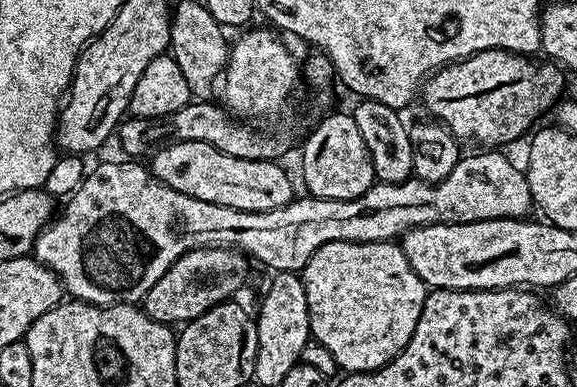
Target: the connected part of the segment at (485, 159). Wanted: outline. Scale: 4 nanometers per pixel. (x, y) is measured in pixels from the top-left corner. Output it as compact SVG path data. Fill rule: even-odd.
M482 149L479 155L463 154L459 158L456 169L452 169L452 173L448 173L448 177L444 177L444 181L439 183L425 183L423 179L409 178L403 183L380 183L375 182L360 197L355 199L315 199L313 197L295 197L288 205L284 205L280 209L268 209L264 213L252 213L251 211L237 211L236 209L228 209L224 205L212 205L208 201L196 201L196 197L188 197L179 190L174 190L170 186L164 185L158 179L154 178L147 166L142 166L138 161L125 160L126 163L118 161L106 161L93 170L92 168L85 174L85 178L77 190L67 198L63 211L51 220L49 226L38 235L34 242L33 256L45 264L46 267L52 268L58 274L58 278L63 283L65 292L79 302L92 303L98 306L114 306L118 303L135 304L141 302L148 291L152 289L156 281L160 279L184 253L196 250L197 247L232 247L241 251L244 255L253 259L259 259L266 267L271 267L271 272L293 271L301 273L306 267L306 262L312 257L312 253L316 253L316 249L320 249L320 245L328 245L332 241L352 241L353 243L377 243L379 241L394 241L406 234L412 227L423 227L424 225L436 225L437 223L471 223L472 221L488 221L489 219L520 219L527 214L526 210L531 210L532 200L530 197L530 186L526 180L526 172L521 166L518 167L506 155L501 155L498 149Z

